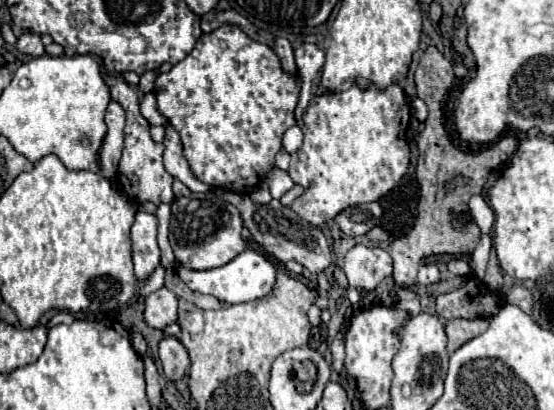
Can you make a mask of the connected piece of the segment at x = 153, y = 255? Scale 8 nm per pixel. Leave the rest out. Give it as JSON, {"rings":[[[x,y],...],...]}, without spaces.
{"rings":[[[137,211],[135,221],[131,225],[131,249],[135,263],[135,277],[139,281],[147,281],[155,267],[159,265],[159,245],[157,245],[157,219],[145,211]]]}

